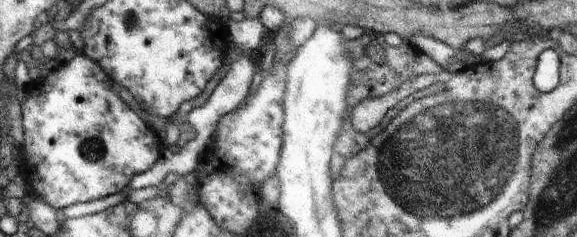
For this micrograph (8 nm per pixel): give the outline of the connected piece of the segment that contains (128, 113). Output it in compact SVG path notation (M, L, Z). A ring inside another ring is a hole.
M76 53L73 59L69 62L61 63L48 76L40 80L33 79L26 91L26 99L21 104L24 142L21 144L22 151L18 155L20 160L18 173L21 173L25 178L29 193L42 199L42 201L58 211L62 211L64 207L68 207L74 203L86 203L86 201L108 197L112 193L123 191L134 175L144 173L152 168L158 157L163 153L164 149L162 149L163 145L160 143L160 137L114 92L114 89L110 86L109 77L103 68L83 53Z

